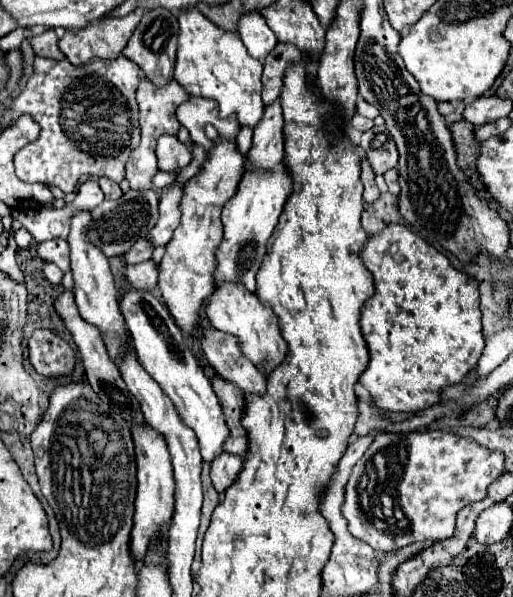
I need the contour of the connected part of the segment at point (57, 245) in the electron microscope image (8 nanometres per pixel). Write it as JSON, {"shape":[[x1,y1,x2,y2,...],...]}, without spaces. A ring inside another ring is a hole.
{"shape":[[48,240,38,244,38,254,44,262,56,264,62,272,70,270,70,248,66,240]]}

